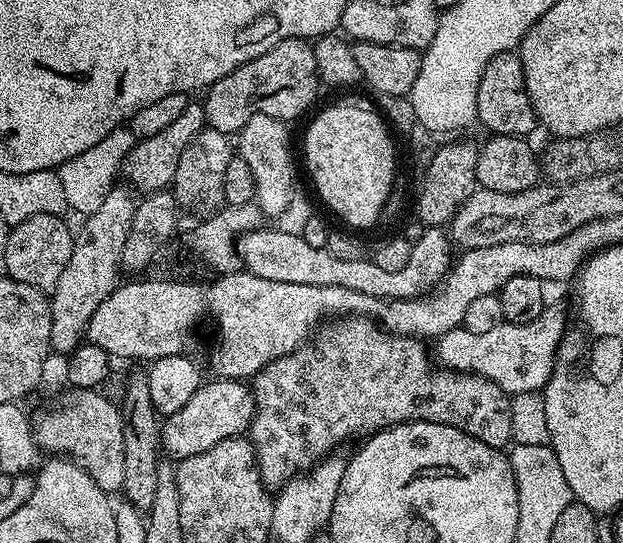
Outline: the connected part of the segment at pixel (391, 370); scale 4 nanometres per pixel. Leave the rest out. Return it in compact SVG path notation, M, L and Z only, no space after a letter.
M342 317L337 321L327 322L313 336L312 341L303 343L290 355L285 355L268 365L264 365L264 369L260 369L252 376L254 419L250 422L248 432L250 443L254 446L254 456L258 458L258 472L264 486L267 489L280 489L295 475L311 470L315 464L327 458L333 452L330 450L333 447L340 446L345 439L354 439L357 435L369 437L376 431L385 431L388 427L395 427L397 423L439 423L440 425L448 425L452 429L460 429L464 433L476 437L476 441L484 441L484 445L499 449L505 448L512 440L511 396L507 395L504 389L500 389L500 385L488 381L483 375L468 375L465 371L448 371L445 369L430 371L432 355L431 352L430 355L426 352L426 347L427 344L423 340L415 338L413 335L394 335L385 327L379 327L375 320L365 317Z

